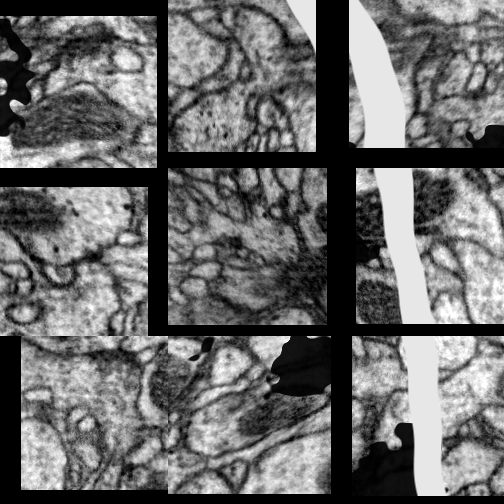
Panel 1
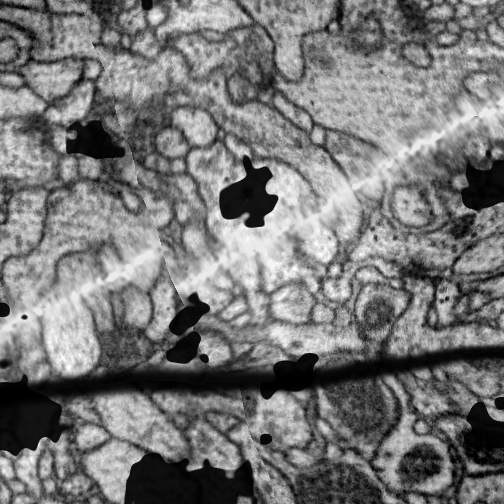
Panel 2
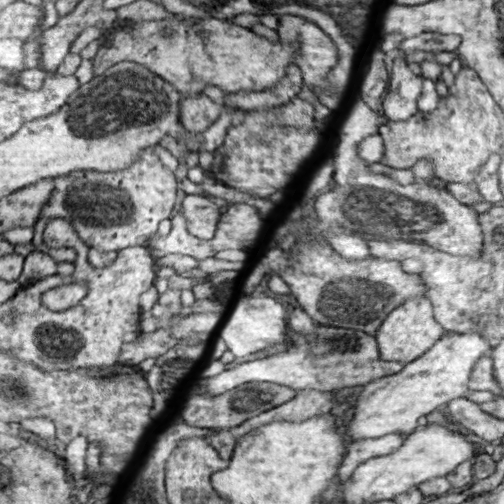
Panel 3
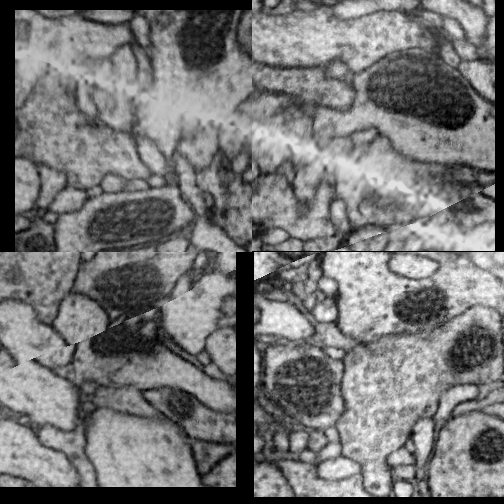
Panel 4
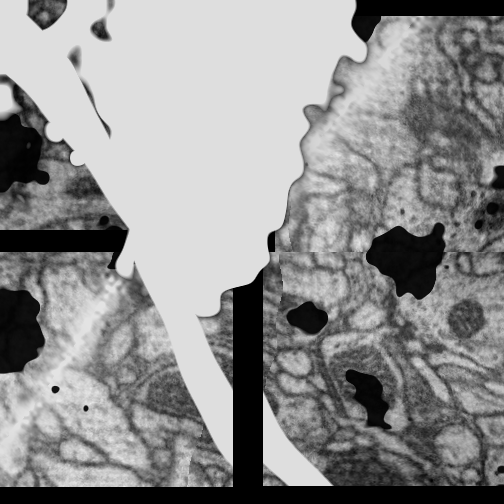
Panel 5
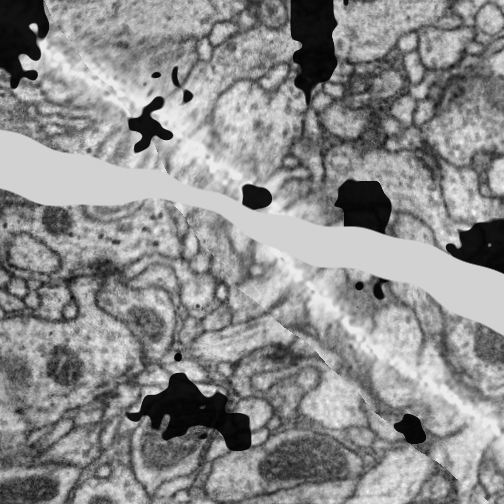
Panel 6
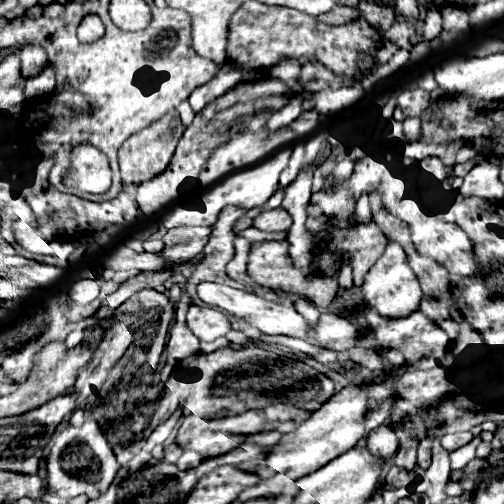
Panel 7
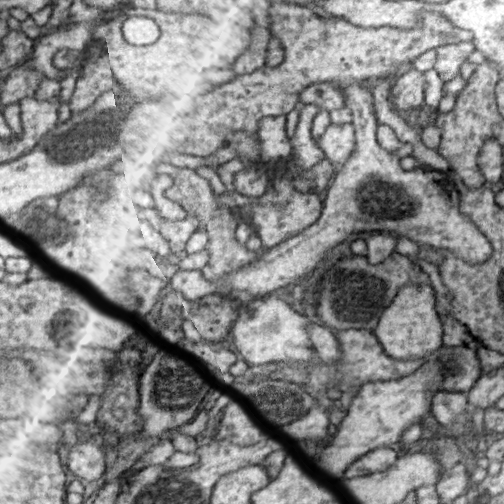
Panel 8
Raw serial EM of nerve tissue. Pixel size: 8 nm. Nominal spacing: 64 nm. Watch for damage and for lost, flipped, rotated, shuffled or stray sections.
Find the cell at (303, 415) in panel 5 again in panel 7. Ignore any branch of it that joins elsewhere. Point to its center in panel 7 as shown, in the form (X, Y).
(219, 385)

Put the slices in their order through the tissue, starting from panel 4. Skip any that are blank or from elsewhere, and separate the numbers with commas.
4, 3, 1, 8, 5, 6, 2, 7

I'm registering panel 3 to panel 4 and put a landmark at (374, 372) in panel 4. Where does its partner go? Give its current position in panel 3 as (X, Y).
(119, 391)

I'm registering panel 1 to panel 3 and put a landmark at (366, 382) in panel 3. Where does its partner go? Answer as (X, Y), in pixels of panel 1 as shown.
(393, 393)

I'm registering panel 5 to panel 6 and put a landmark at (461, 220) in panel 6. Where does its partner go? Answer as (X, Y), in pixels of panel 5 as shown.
(0, 220)

